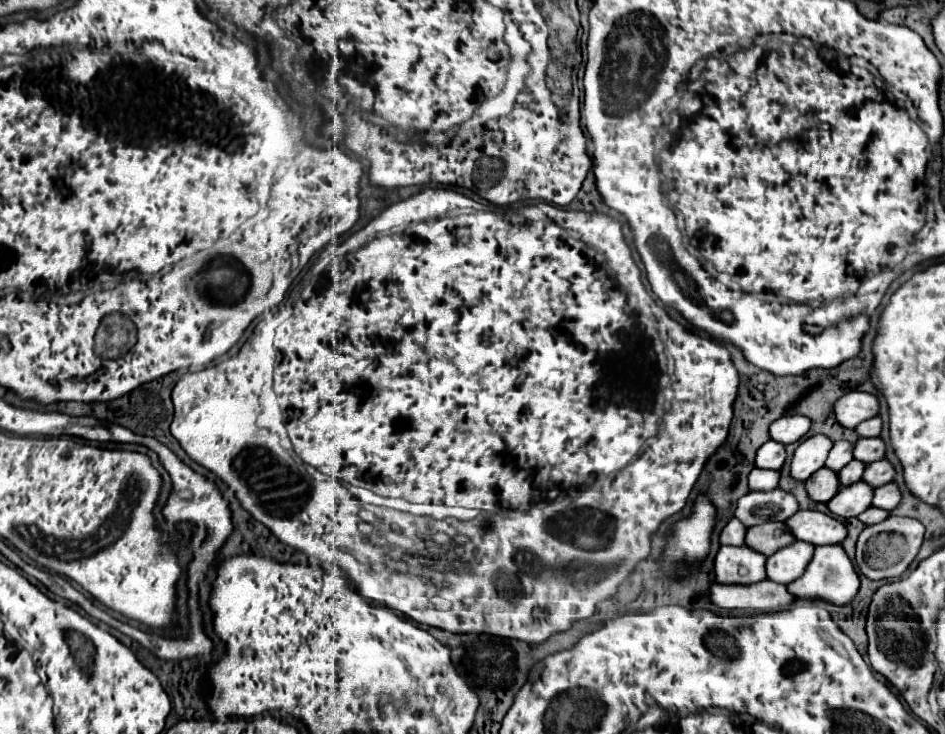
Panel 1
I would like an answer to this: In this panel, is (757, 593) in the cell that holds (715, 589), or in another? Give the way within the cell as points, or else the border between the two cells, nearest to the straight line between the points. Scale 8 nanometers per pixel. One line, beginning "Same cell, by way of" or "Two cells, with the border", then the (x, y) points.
Same cell, by way of (736, 600)

